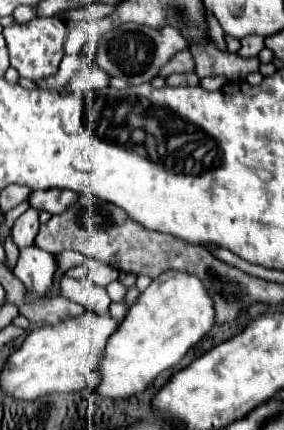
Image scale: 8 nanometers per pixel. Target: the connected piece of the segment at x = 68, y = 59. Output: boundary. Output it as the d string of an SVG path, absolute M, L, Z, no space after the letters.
M84 54L64 56L58 74L56 74L54 78L46 78L46 80L38 82L38 86L44 88L44 90L56 90L56 88L62 88L62 86L70 80L72 74L76 74L78 70L82 70L82 66L86 66L86 58L84 58Z

